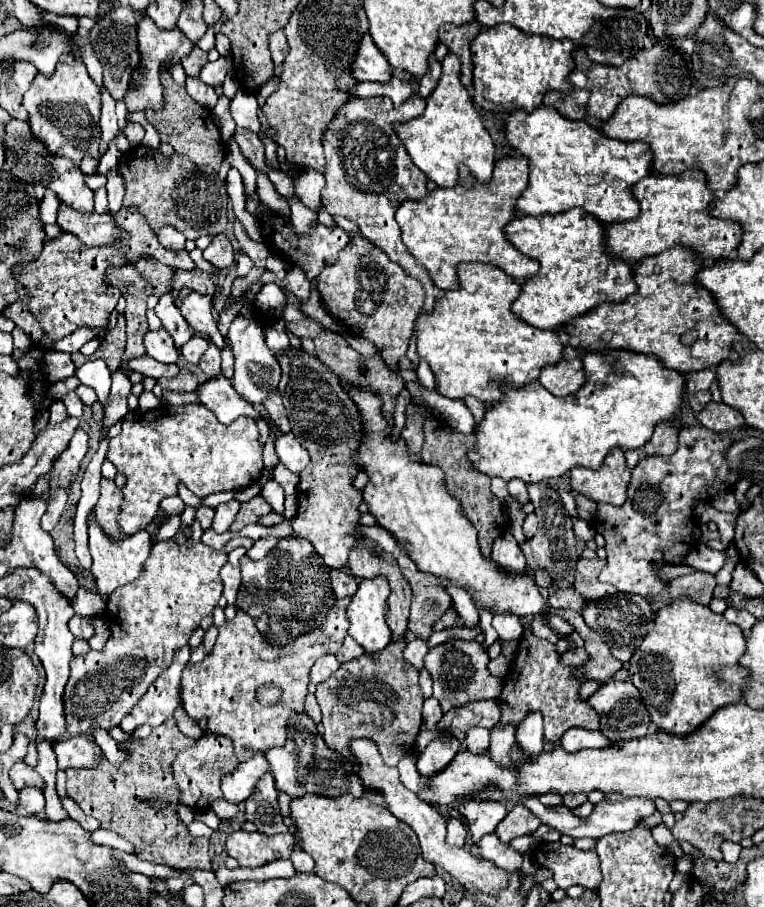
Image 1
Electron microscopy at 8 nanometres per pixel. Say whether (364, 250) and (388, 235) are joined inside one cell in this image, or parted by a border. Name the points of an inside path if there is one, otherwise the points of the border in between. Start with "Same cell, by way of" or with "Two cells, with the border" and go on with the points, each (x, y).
Two cells, with the border (361, 233), (369, 242), (382, 248), (392, 261), (398, 262), (405, 269), (405, 272), (410, 273), (411, 276), (418, 277), (426, 292), (423, 308)

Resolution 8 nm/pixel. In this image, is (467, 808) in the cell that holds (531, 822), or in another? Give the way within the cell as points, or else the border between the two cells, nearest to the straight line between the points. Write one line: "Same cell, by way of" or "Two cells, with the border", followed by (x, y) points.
Two cells, with the border (495, 833), (495, 830), (498, 828), (498, 825), (501, 823), (501, 820), (503, 820), (503, 818), (505, 818), (505, 816), (508, 814), (509, 806)

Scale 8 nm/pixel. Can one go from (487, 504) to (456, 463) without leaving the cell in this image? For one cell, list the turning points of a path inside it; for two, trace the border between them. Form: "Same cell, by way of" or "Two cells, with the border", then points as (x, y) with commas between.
Same cell, by way of (470, 488)

